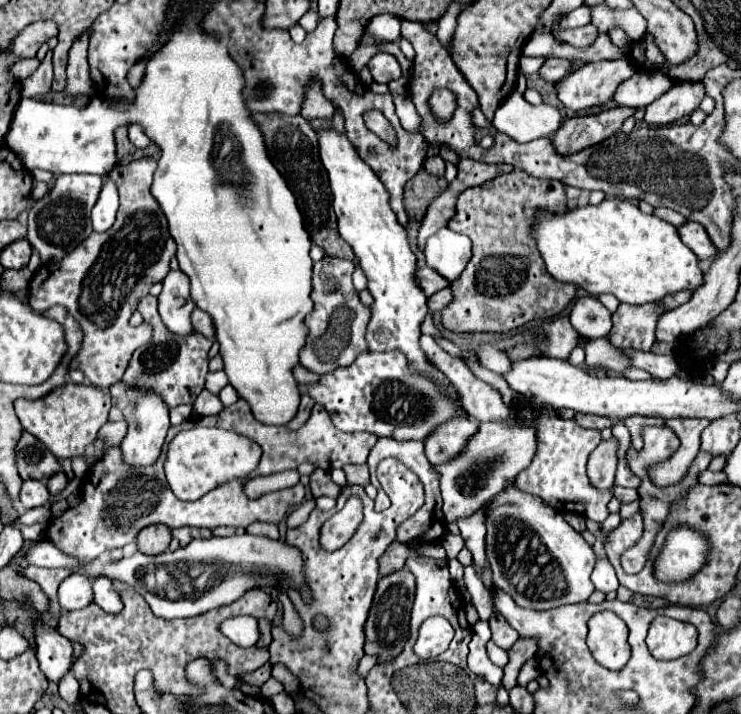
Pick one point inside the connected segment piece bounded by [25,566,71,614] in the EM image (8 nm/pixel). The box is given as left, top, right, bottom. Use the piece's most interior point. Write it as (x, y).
(49, 579)

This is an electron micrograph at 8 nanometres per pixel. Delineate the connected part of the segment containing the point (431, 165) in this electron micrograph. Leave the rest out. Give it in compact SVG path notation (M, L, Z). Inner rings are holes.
M439 154L425 158L423 166L425 166L425 170L427 170L429 174L433 174L433 176L443 176L443 174L445 174L445 160L443 160Z

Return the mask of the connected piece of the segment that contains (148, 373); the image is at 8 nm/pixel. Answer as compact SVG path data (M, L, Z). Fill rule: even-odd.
M145 296L139 302L137 310L143 314L145 322L149 322L153 326L153 338L151 340L155 340L155 342L149 342L145 348L135 350L121 382L125 386L131 386L131 388L155 392L157 396L163 398L163 402L169 408L175 408L179 404L193 404L195 398L199 396L199 392L205 388L205 376L209 372L209 368L207 368L209 356L207 354L209 354L213 340L205 338L203 334L197 334L197 332L187 336L187 338L171 334L159 318L155 296Z

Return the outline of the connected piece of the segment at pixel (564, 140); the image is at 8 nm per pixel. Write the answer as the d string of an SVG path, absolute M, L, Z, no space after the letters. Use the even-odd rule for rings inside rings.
M615 106L593 116L575 116L565 120L563 128L553 134L553 144L559 154L575 154L587 146L593 146L613 136L625 118L633 116L635 110L627 106Z

